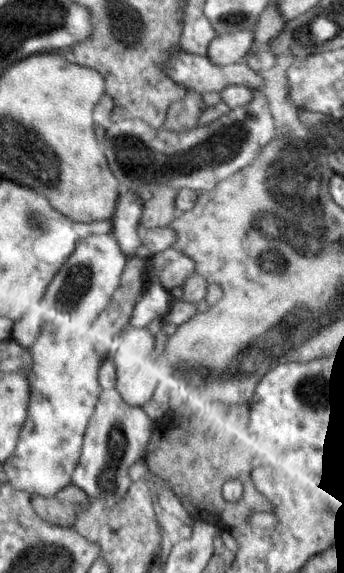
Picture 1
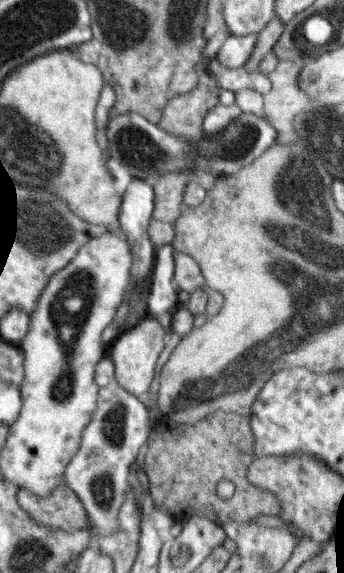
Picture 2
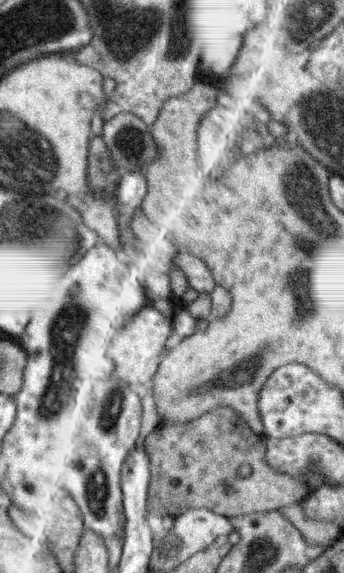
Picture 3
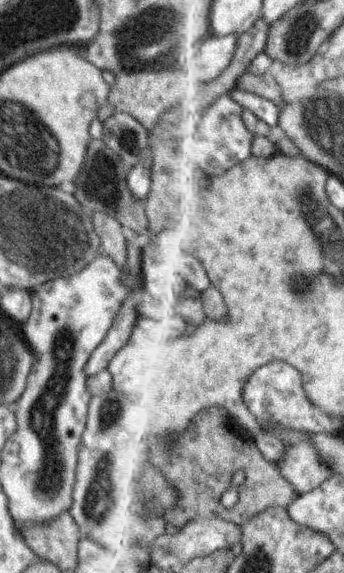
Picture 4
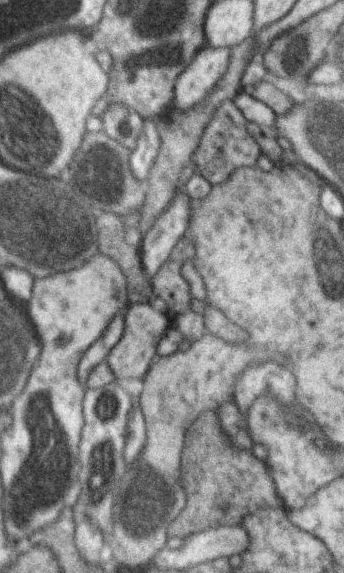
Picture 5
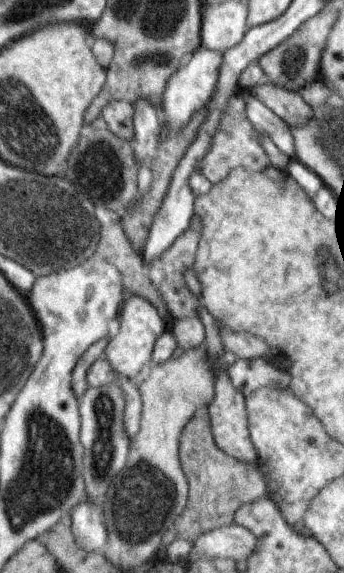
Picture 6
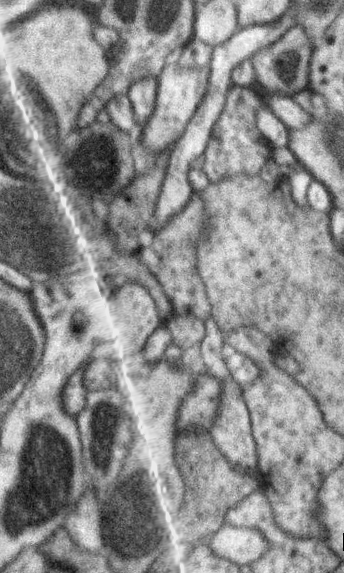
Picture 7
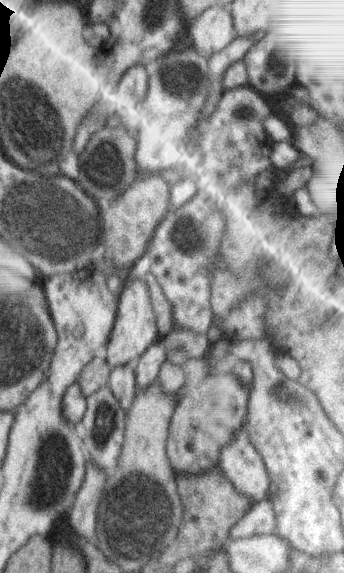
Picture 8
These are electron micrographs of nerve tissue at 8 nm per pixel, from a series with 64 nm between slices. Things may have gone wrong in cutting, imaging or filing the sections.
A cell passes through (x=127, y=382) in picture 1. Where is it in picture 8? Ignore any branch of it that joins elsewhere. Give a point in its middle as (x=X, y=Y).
(x=134, y=331)

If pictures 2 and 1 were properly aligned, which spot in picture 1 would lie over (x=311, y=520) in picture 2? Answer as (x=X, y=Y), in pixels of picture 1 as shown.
(x=320, y=524)

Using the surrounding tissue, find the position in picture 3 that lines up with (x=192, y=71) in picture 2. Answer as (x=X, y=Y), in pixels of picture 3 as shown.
(x=188, y=73)

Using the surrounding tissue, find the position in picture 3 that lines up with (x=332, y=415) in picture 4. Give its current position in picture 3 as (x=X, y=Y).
(x=341, y=416)

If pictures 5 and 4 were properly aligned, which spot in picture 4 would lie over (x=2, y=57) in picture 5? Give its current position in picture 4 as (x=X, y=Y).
(x=1, y=64)

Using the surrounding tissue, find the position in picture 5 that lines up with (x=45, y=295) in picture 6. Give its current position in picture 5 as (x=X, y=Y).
(x=45, y=295)

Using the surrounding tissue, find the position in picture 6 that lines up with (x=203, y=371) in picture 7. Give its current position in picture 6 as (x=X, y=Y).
(x=201, y=378)

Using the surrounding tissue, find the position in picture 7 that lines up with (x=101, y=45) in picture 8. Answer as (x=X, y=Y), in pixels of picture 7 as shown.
(x=111, y=42)

